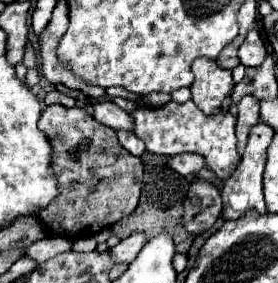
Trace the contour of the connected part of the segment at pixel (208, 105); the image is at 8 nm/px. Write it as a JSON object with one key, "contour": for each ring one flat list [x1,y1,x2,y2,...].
{"contour":[[196,59,192,63,194,83,192,83,192,101,208,115,214,115,220,111,222,101,230,95,234,81,232,71,220,69,214,61,208,59]]}

